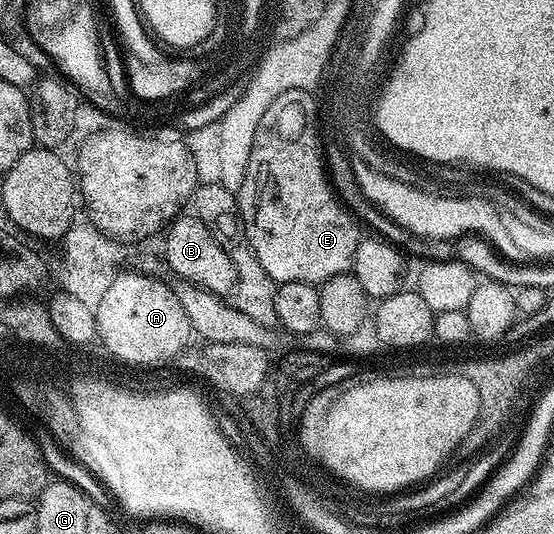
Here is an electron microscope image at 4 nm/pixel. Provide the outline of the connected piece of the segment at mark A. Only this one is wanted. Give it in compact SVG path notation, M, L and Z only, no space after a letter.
M126 269L111 281L107 293L103 293L103 301L95 308L97 312L97 334L111 354L125 365L132 365L137 369L157 369L168 359L182 354L191 339L191 328L187 313L183 313L183 305L179 305L179 297L172 286L169 287L161 279L152 279L149 275L140 275L137 269Z

